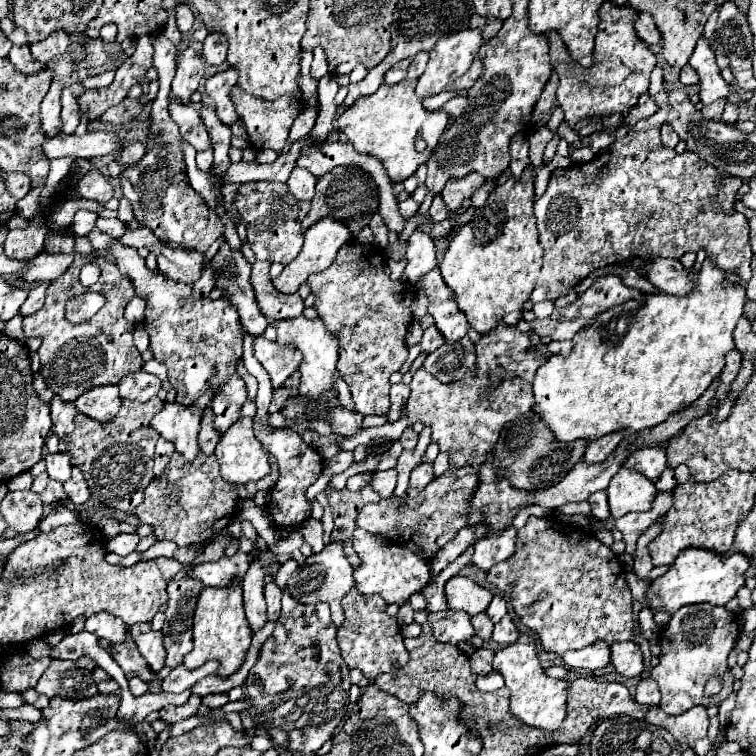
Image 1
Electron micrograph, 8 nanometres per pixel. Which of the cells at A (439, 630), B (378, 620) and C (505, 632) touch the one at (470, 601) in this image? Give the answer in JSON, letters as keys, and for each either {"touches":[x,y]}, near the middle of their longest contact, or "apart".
{"A":{"touches":[460,610]},"B":"apart","C":"apart"}

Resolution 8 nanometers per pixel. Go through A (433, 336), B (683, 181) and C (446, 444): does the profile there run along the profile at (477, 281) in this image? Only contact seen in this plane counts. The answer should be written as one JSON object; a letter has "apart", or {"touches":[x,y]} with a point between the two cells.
{"A":"apart","B":{"touches":[539,245]},"C":{"touches":[496,323]}}

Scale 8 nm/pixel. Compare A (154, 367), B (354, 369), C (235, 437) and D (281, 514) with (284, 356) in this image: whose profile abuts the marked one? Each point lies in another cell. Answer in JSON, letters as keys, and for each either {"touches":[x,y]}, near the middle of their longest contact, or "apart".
{"A":"apart","B":"apart","C":"apart","D":{"touches":[262,366]}}

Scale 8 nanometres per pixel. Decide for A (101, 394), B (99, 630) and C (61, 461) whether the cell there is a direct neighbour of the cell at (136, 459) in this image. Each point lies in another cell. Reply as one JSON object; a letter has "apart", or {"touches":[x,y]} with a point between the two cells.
{"A":{"touches":[97,419]},"B":"apart","C":{"touches":[67,454]}}

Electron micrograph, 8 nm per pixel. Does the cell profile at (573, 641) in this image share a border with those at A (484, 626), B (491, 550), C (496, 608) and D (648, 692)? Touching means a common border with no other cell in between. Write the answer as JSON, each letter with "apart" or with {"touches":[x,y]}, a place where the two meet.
{"A":"apart","B":{"touches":[508,557]},"C":{"touches":[504,597]},"D":"apart"}

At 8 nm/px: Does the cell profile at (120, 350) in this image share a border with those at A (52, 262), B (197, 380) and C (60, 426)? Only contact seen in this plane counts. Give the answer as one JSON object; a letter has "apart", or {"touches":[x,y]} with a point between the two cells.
{"A":{"touches":[62,273]},"B":{"touches":[126,276]},"C":{"touches":[63,399]}}

